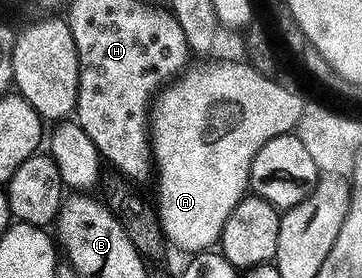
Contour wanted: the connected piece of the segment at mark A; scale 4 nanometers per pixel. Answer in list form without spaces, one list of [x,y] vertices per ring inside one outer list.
[[[204,59],[199,63],[201,65],[189,64],[175,81],[165,85],[155,100],[153,100],[150,110],[150,144],[154,162],[154,182],[156,181],[154,208],[159,214],[159,223],[167,244],[172,247],[177,245],[178,248],[185,249],[188,255],[211,250],[219,242],[222,235],[222,227],[226,227],[226,219],[230,219],[230,211],[234,211],[236,204],[249,192],[254,155],[258,155],[258,151],[270,139],[274,139],[283,133],[293,132],[299,120],[302,119],[306,106],[306,101],[303,101],[294,90],[287,89],[284,85],[279,85],[275,76],[267,77],[264,74],[260,74],[259,71],[244,61],[228,62],[217,59]]]

